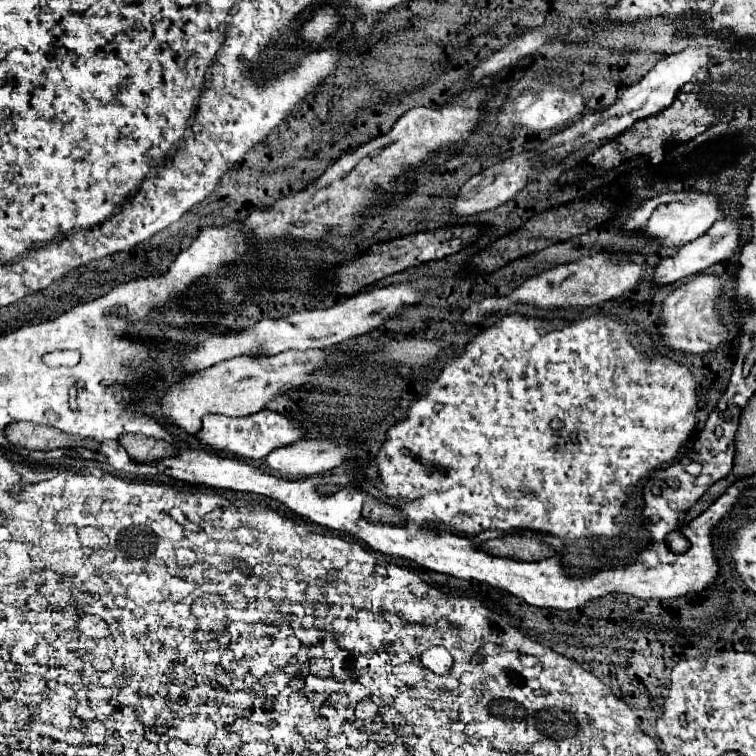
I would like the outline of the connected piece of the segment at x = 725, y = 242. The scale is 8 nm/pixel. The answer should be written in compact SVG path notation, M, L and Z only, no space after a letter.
M718 220L718 222L714 222L712 228L710 228L706 234L690 240L690 242L684 244L676 254L672 254L672 256L668 256L668 258L662 258L662 260L656 264L656 268L654 268L652 280L654 280L658 286L676 284L676 282L684 280L684 278L694 276L694 274L702 274L706 268L710 268L710 266L716 264L716 262L728 260L728 258L734 254L736 246L738 246L738 238L740 238L738 232L740 232L740 230L738 230L738 226L736 226L732 220Z

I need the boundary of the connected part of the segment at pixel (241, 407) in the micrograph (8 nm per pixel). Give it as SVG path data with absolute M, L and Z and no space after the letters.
M330 346L324 350L286 350L276 356L250 358L238 356L224 362L218 362L198 374L186 376L162 398L162 414L166 420L188 434L198 434L202 428L202 416L206 414L224 414L230 418L242 418L256 414L266 408L266 404L280 394L290 390L300 390L308 384L308 378L324 368L324 358L330 352L338 352L340 346Z

